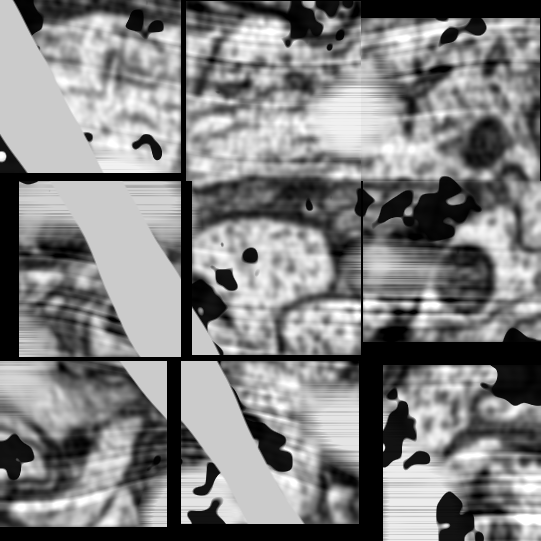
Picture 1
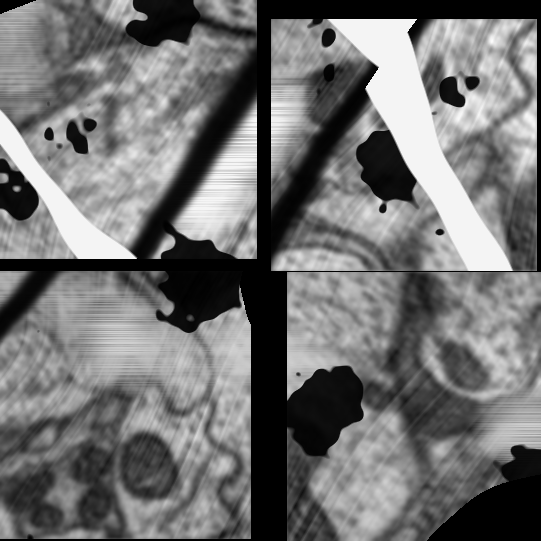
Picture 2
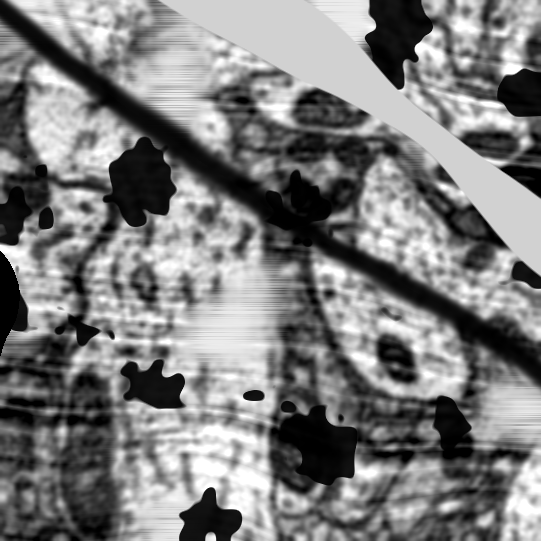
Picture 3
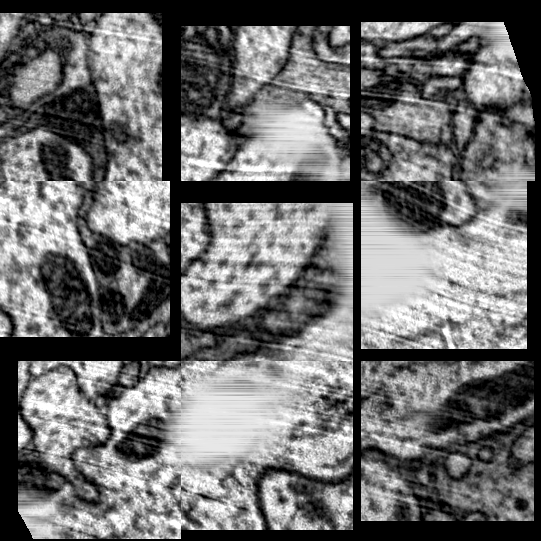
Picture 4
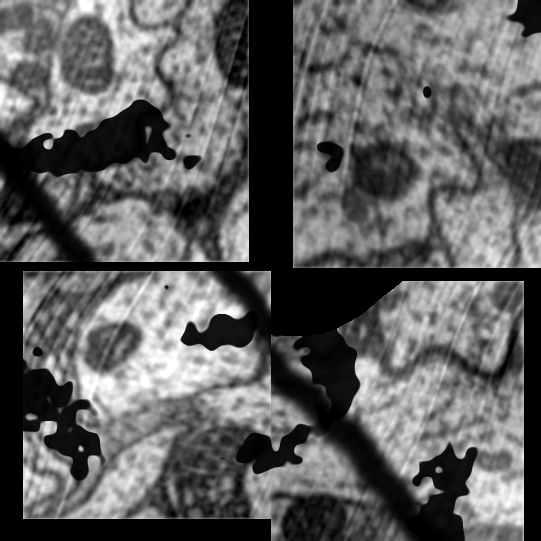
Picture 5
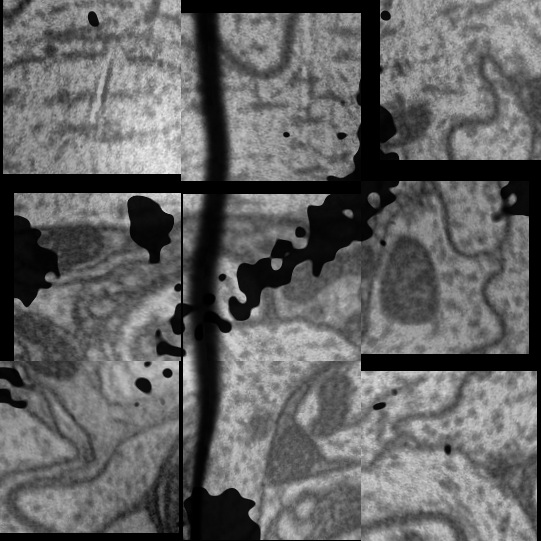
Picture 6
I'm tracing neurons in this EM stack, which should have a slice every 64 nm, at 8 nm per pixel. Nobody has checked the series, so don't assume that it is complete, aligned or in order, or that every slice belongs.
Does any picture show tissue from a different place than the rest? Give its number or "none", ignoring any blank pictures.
none

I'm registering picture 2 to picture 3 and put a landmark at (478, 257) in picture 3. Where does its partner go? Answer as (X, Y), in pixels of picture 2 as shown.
(374, 392)

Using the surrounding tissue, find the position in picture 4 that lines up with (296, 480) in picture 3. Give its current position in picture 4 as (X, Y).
(432, 198)

